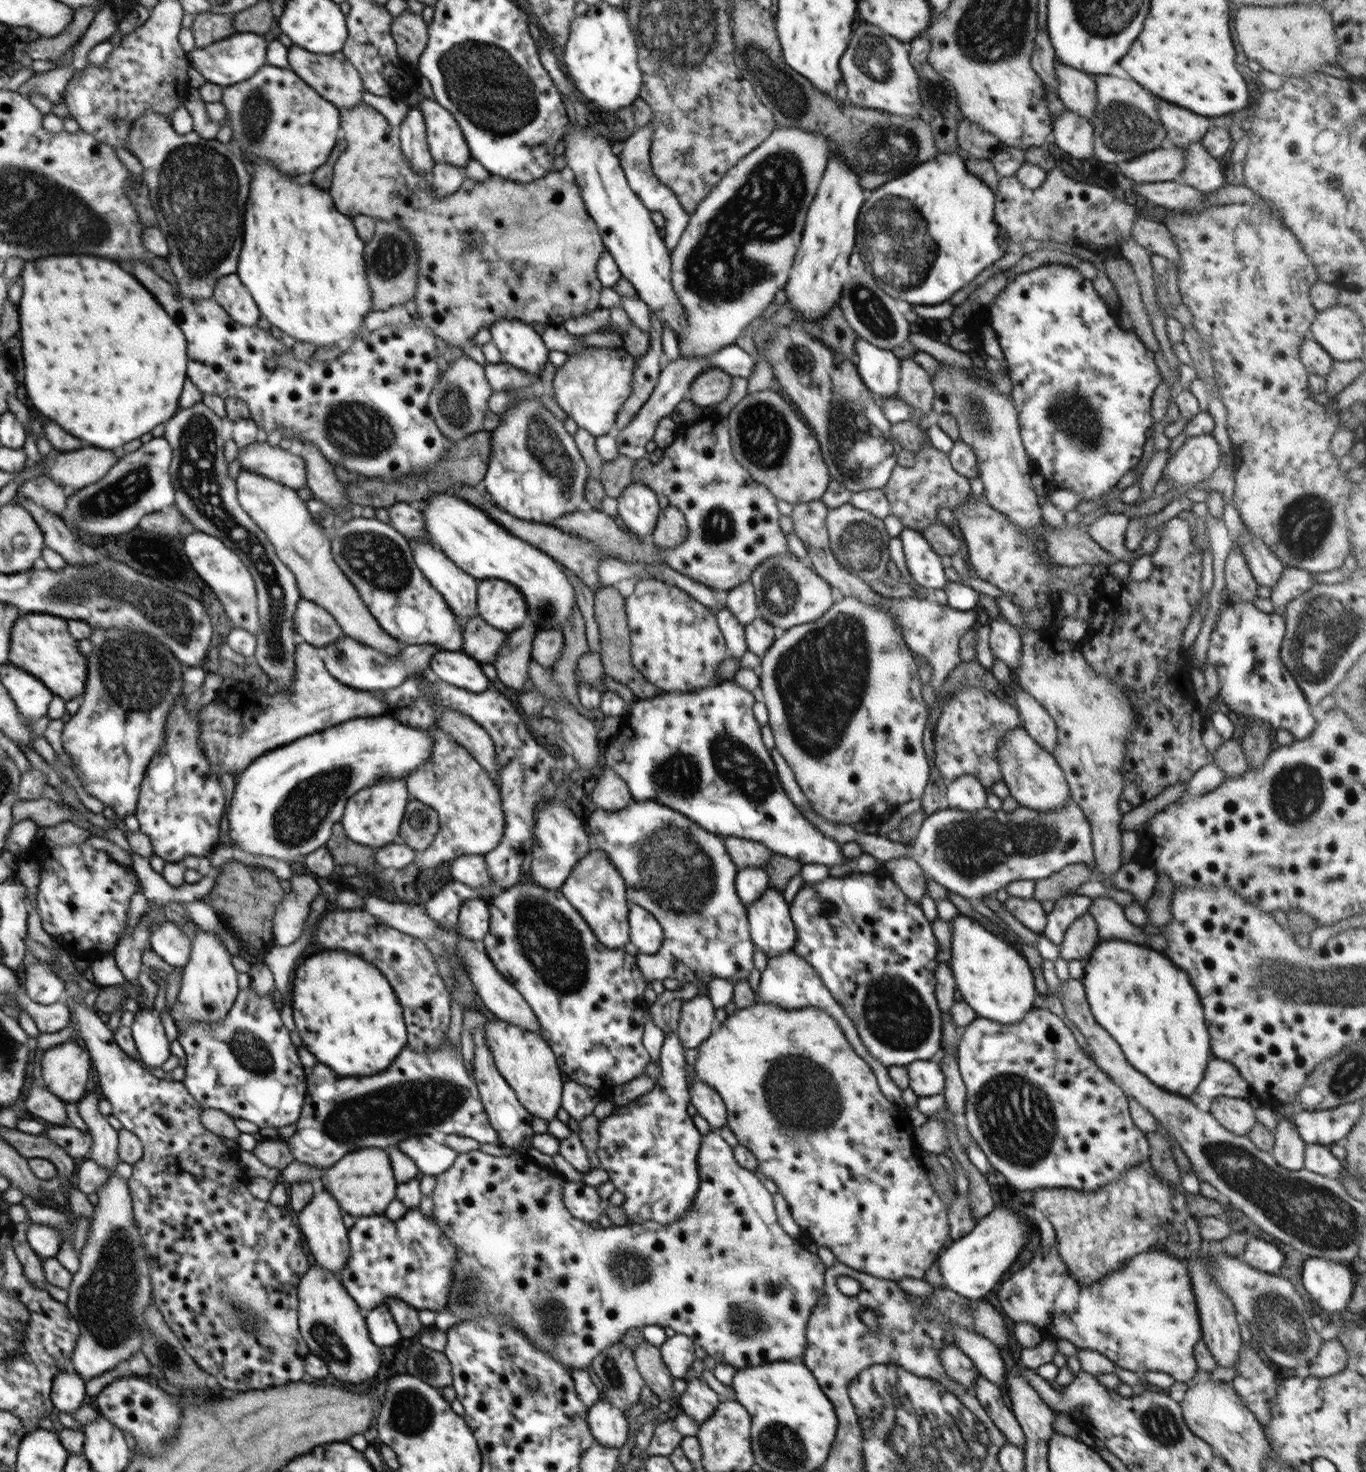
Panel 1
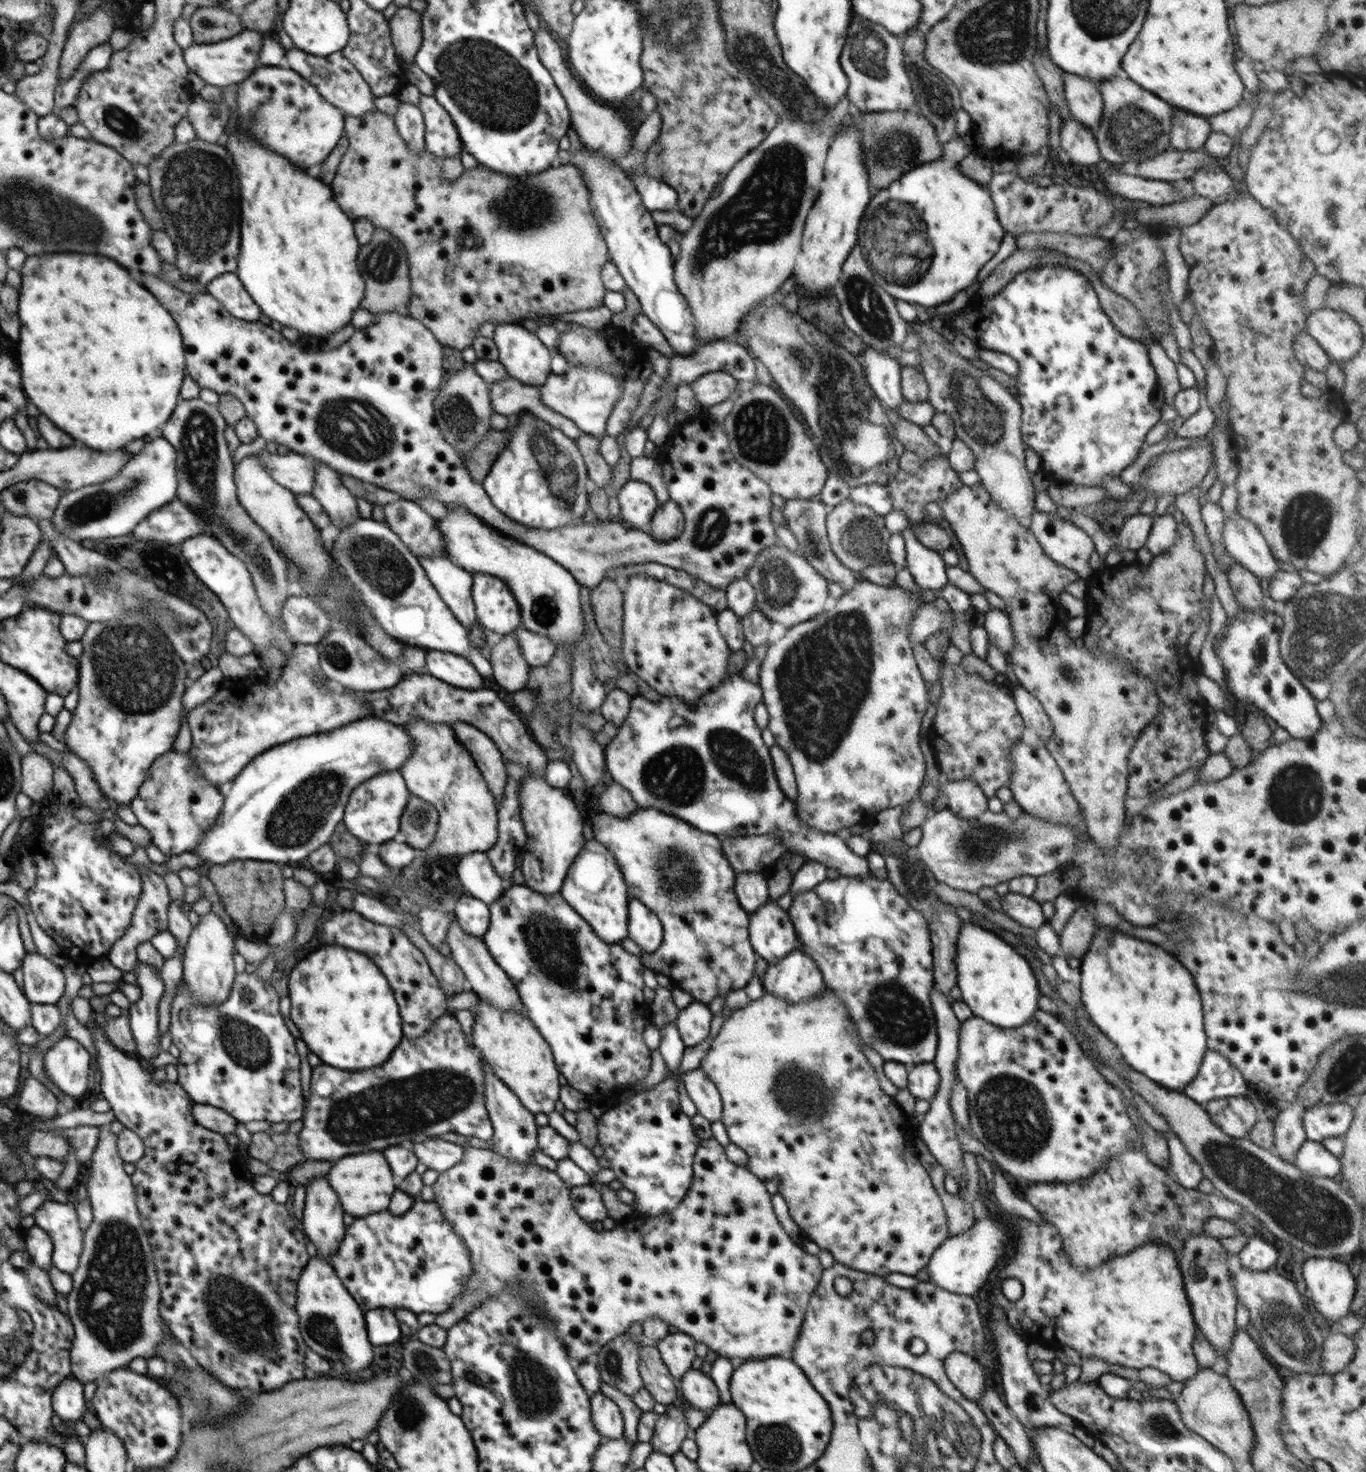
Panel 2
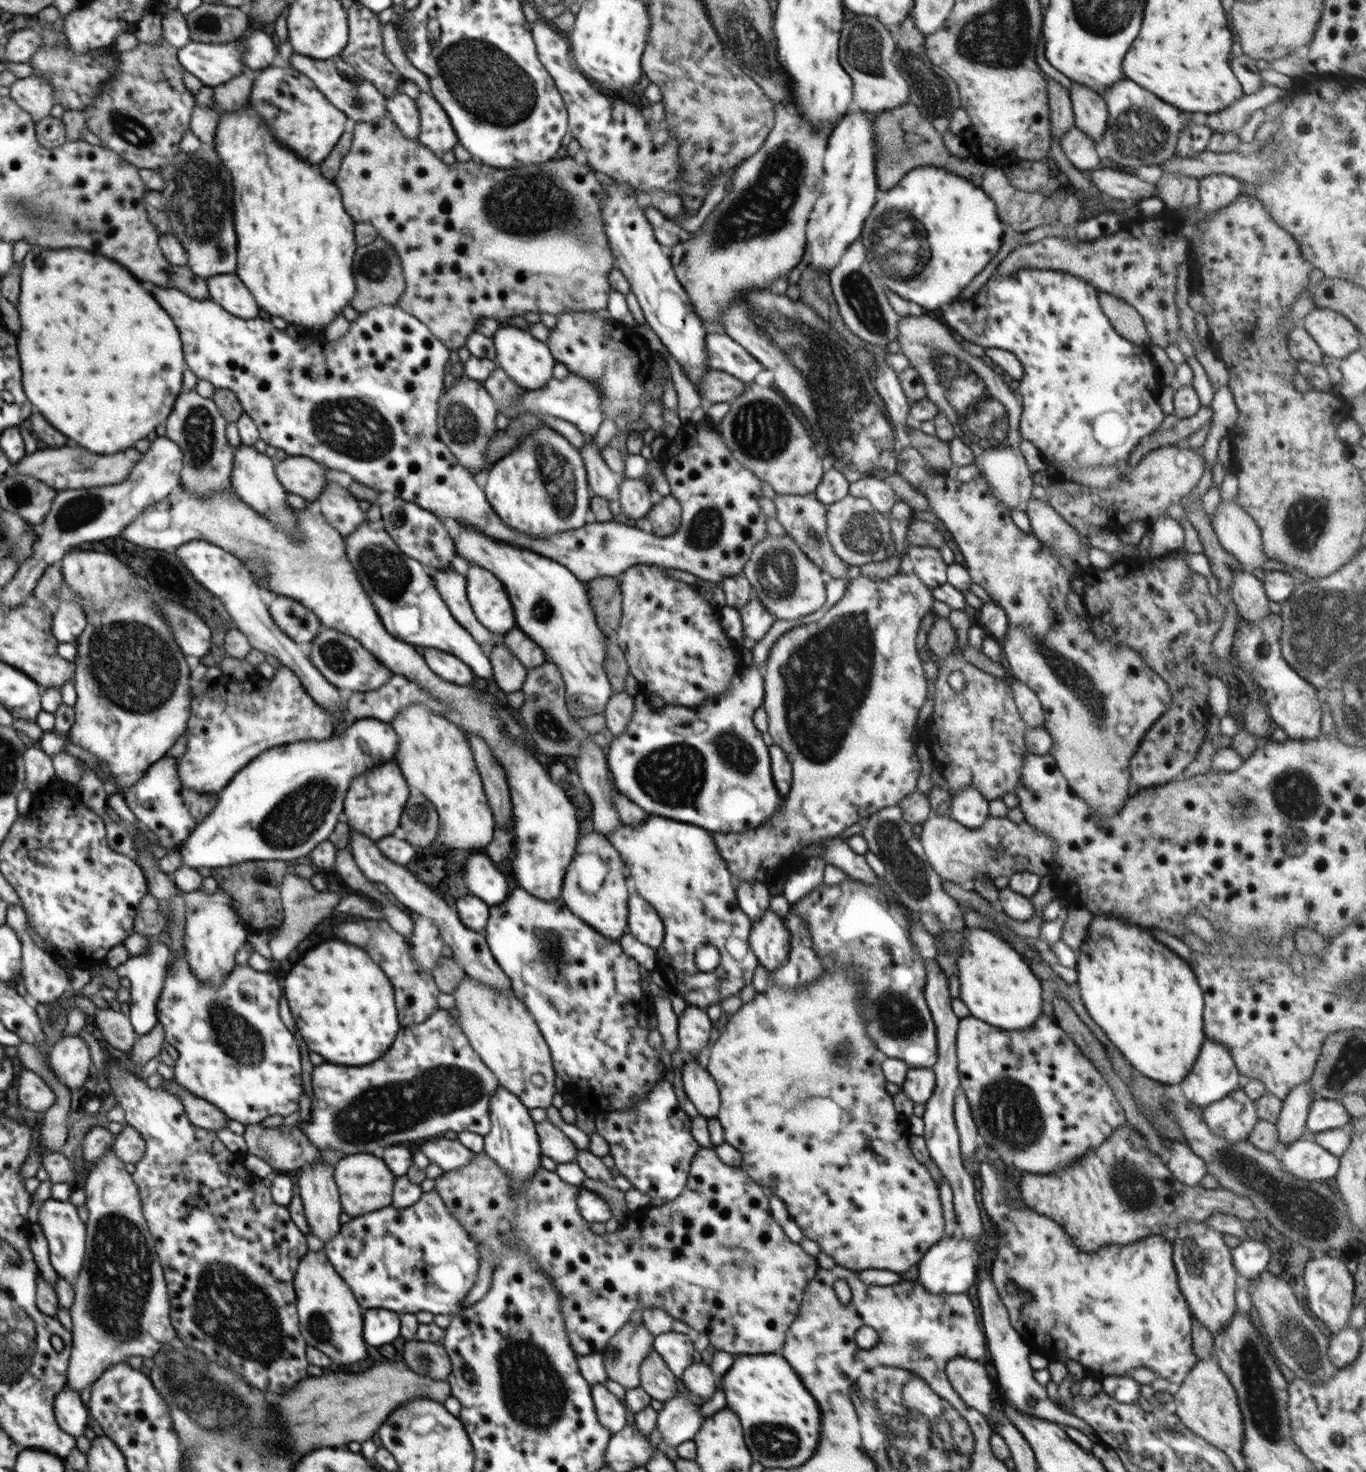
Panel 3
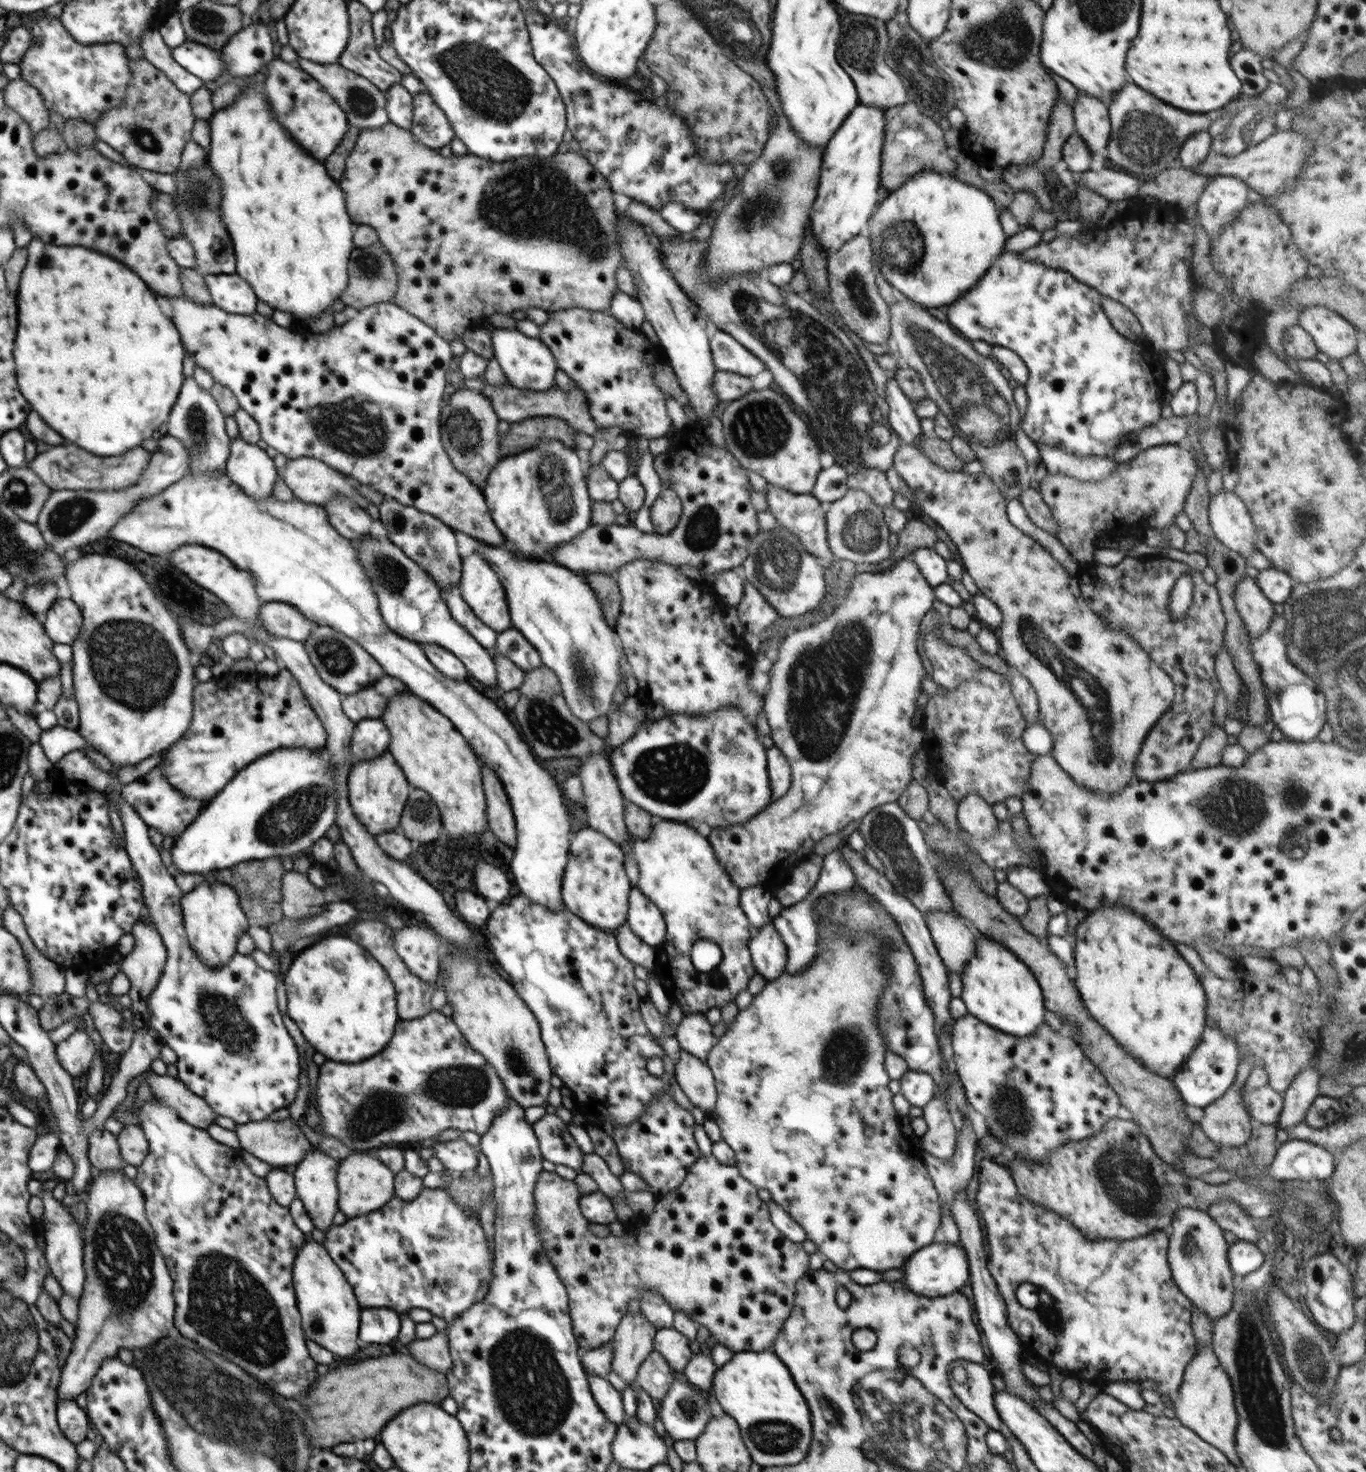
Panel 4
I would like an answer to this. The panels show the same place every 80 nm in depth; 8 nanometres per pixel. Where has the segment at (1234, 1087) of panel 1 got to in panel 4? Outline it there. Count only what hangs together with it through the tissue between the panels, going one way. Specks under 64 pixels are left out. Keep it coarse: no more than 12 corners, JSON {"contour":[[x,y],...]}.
{"contour":[[1215,1026],[1172,1078],[1204,1108],[1236,1080],[1236,1041]]}

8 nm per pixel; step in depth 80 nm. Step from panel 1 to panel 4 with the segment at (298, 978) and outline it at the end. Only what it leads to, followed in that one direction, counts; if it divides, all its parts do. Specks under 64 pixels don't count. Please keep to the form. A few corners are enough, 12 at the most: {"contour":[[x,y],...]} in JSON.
{"contour":[[342,934],[300,951],[287,1014],[329,1060],[378,1054],[397,996]]}

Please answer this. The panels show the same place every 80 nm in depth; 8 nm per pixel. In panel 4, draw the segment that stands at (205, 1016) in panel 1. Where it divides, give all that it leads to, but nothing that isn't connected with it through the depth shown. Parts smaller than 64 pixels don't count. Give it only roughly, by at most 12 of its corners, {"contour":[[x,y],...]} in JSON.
{"contour":[[214,872],[183,893],[188,942],[210,969],[248,929],[233,887]]}

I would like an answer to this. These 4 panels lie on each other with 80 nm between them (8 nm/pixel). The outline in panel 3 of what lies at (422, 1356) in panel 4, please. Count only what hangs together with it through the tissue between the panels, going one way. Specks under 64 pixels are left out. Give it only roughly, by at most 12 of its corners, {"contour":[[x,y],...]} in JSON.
{"contour":[[442,1341],[405,1343],[404,1360],[420,1376],[448,1380]]}

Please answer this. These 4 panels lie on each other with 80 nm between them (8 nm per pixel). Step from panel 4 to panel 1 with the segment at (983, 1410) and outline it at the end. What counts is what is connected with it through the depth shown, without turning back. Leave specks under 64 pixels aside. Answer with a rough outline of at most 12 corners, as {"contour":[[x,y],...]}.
{"contour":[[956,1345],[942,1347],[946,1374],[973,1392],[980,1375],[974,1362]]}

